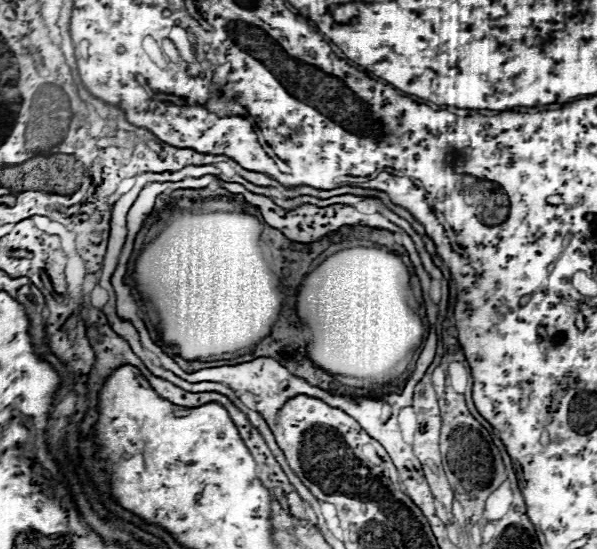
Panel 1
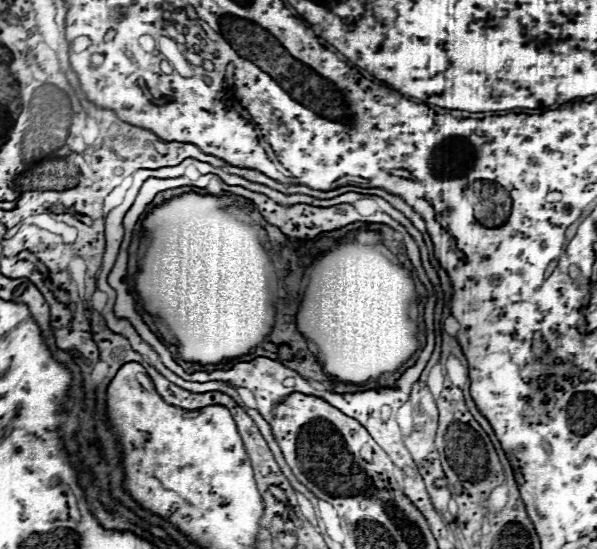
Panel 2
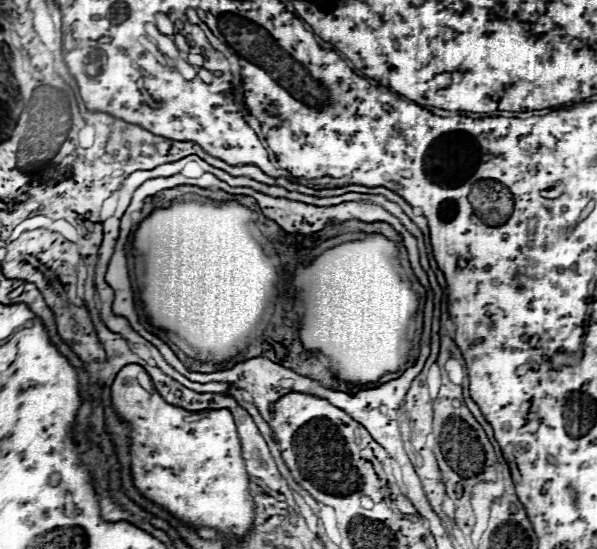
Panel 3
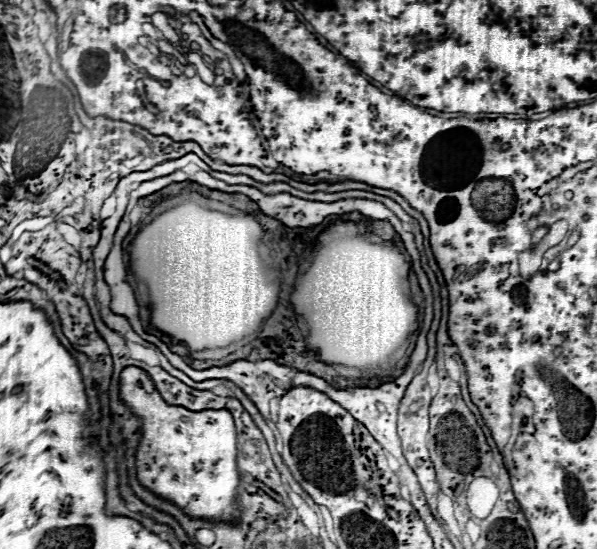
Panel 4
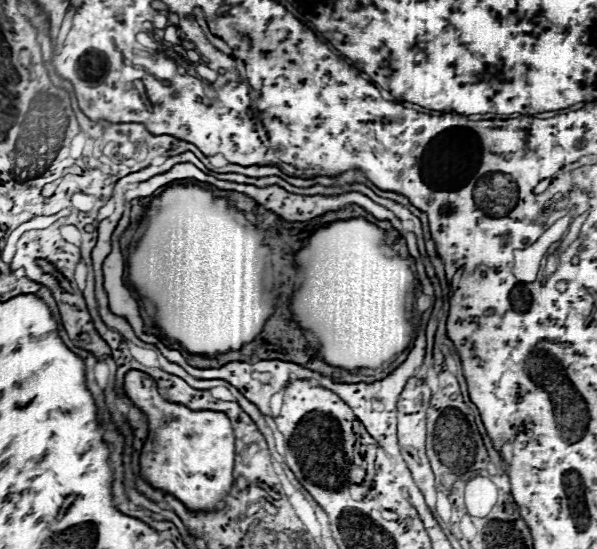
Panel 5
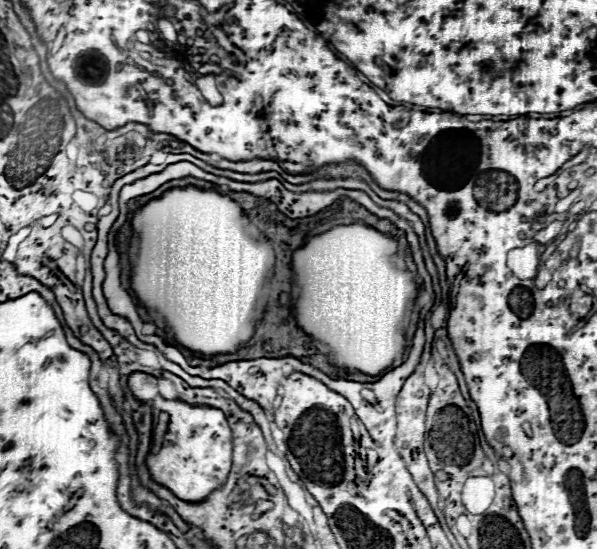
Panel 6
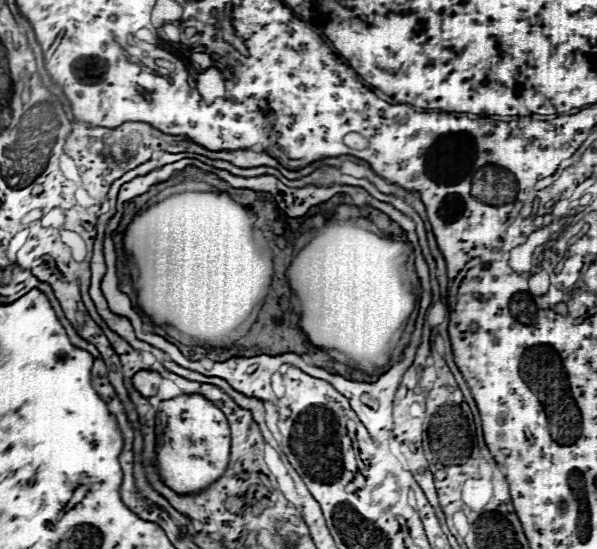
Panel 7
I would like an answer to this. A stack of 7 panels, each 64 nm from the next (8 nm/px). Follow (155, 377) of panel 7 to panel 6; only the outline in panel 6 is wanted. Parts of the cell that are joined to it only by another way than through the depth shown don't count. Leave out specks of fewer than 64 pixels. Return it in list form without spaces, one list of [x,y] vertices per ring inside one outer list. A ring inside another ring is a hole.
[[[134,372],[128,376],[128,388],[136,400],[152,408],[158,422],[160,412],[170,414],[170,424],[164,434],[162,448],[146,456],[146,466],[154,482],[168,488],[180,500],[204,502],[214,490],[224,486],[232,466],[232,432],[222,410],[210,406],[190,406],[180,400],[164,400],[158,394],[158,378]]]

